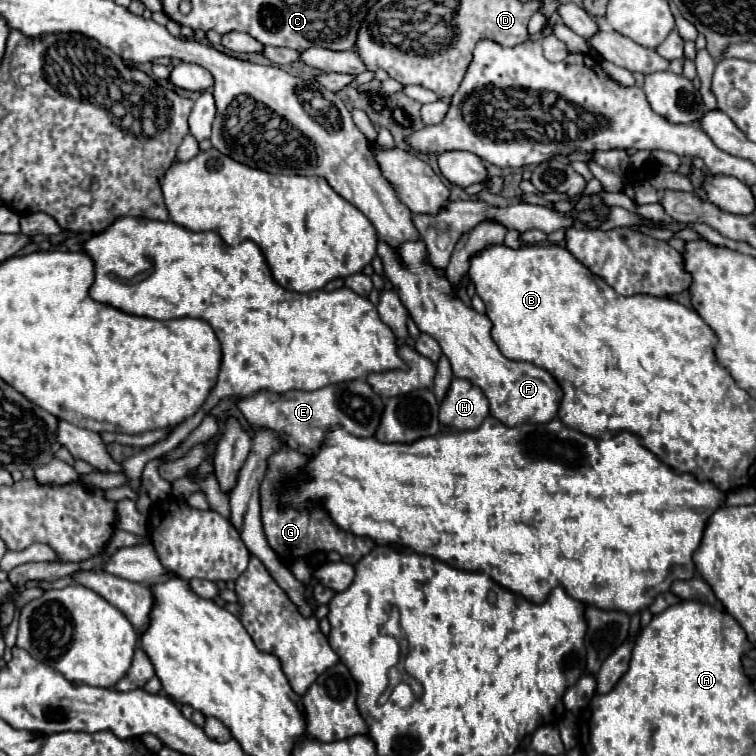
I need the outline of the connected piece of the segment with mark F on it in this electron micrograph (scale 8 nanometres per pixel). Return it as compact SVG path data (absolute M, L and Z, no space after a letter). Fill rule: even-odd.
M378 240L378 256L382 258L384 276L392 282L418 330L432 336L440 344L456 378L464 378L484 392L490 402L490 416L510 426L522 422L550 422L556 416L562 398L562 390L556 380L546 370L528 362L508 360L500 352L490 336L492 322L488 316L468 308L454 294L444 270L438 270L430 264L426 244L422 240L402 242L400 246L390 246Z

